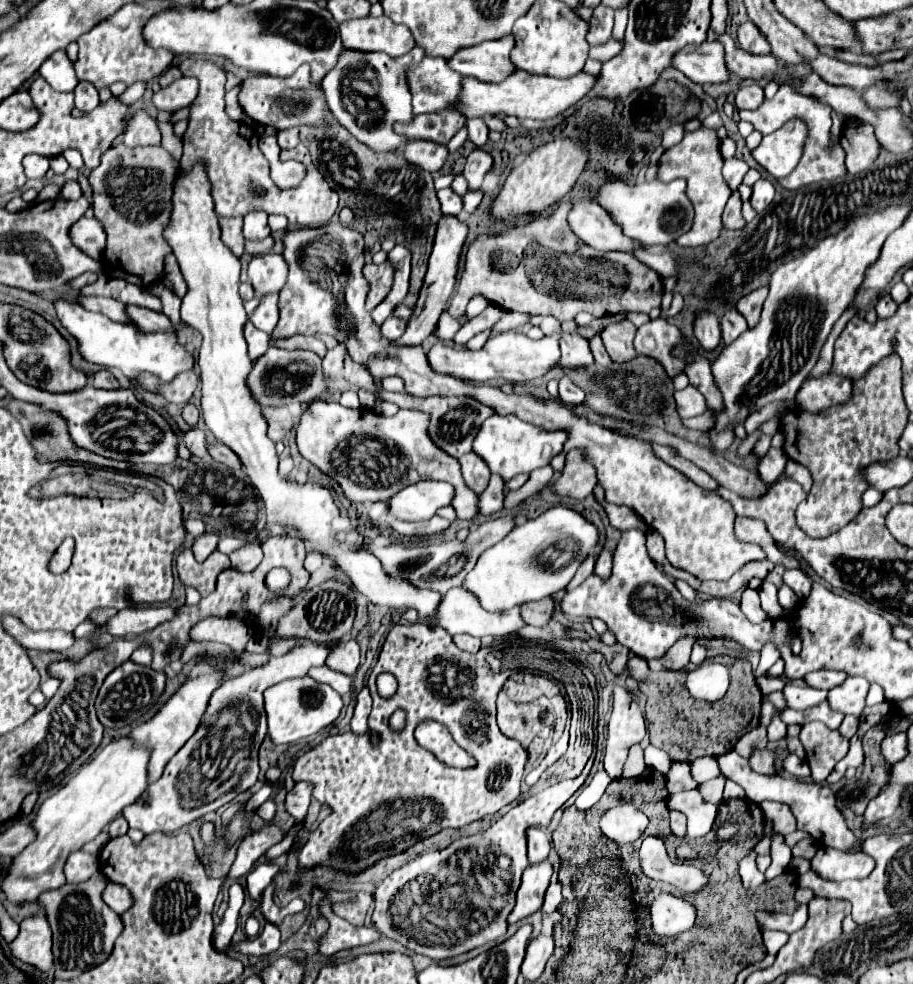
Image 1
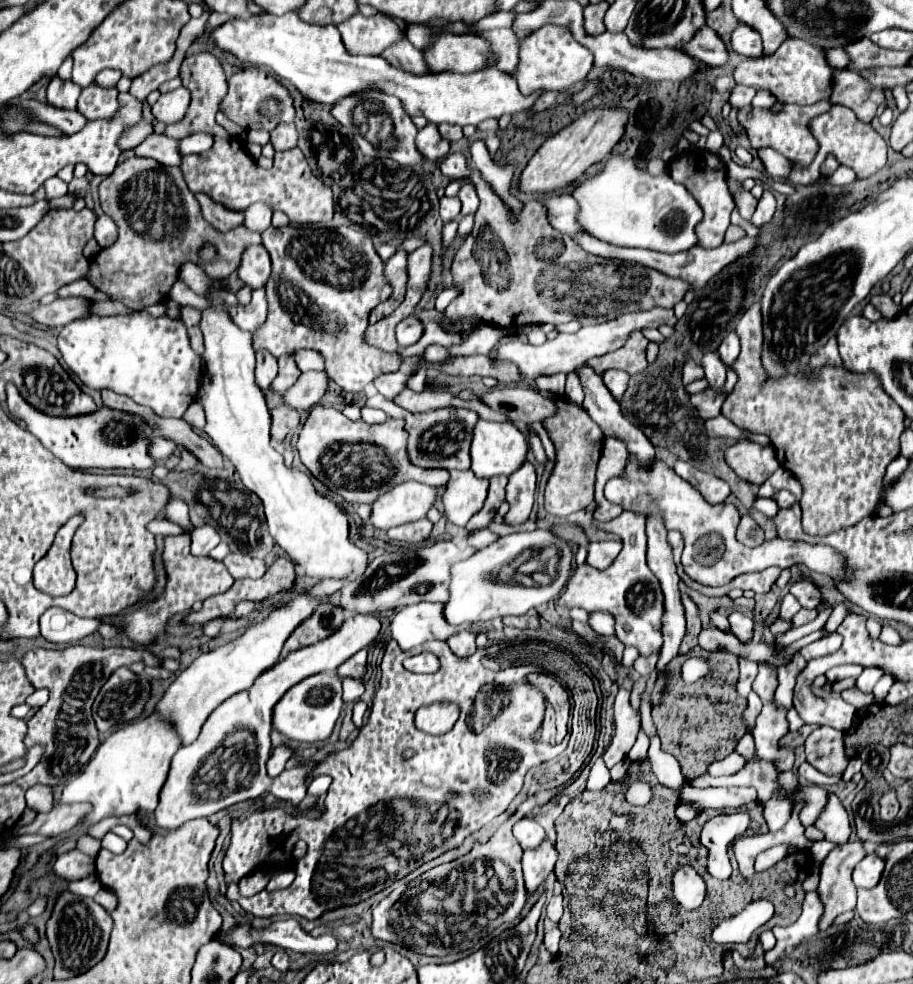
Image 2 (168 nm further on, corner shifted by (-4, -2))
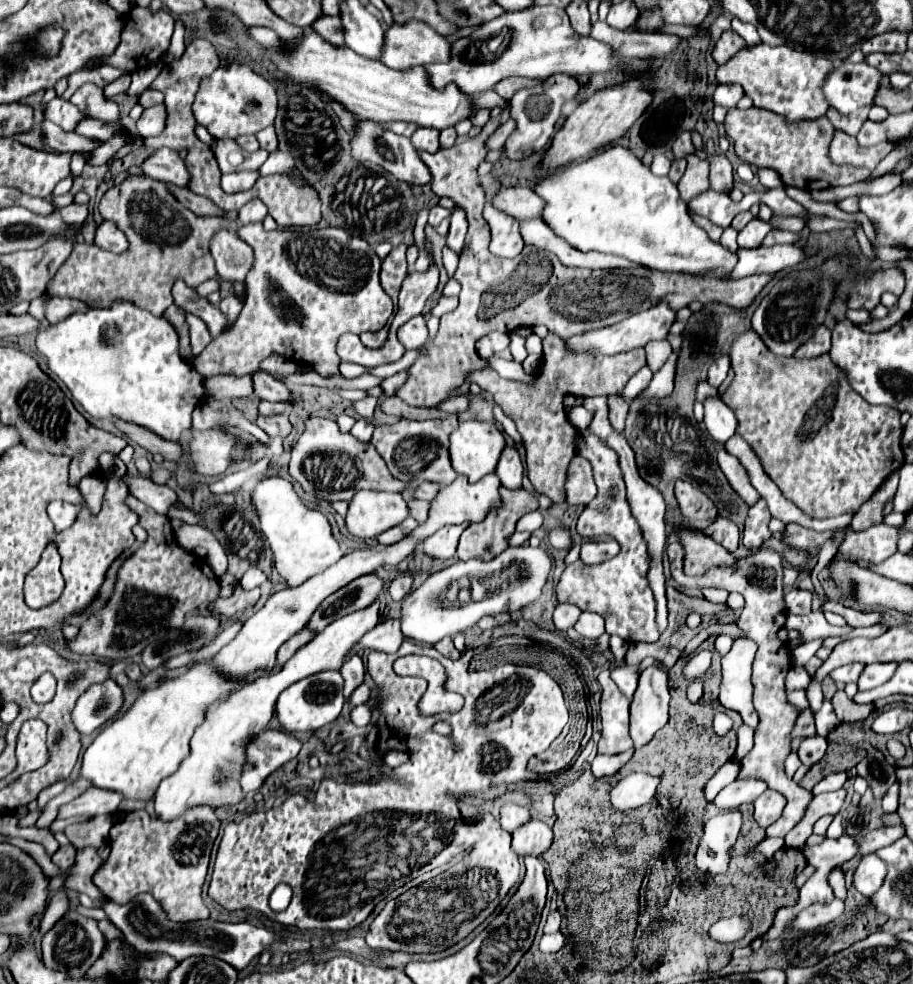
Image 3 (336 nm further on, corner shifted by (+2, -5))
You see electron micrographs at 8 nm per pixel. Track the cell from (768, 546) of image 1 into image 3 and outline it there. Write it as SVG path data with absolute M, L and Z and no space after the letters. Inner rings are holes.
M719 517L713 525L709 525L703 531L709 533L713 539L717 539L717 543L721 543L725 549L737 551L739 541L741 541L741 531L739 531L739 527L731 519Z

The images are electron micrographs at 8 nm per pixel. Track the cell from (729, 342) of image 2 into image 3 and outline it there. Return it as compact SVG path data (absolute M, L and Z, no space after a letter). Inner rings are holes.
M721 355L713 361L713 365L709 367L709 373L707 373L707 381L715 387L719 387L723 383L723 379L727 377L731 369L731 361L729 361L729 355Z

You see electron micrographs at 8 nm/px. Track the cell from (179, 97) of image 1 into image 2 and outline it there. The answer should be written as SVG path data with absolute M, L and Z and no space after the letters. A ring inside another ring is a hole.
M181 86L173 92L167 92L167 94L161 94L161 98L155 102L155 106L151 108L153 116L157 122L163 122L163 124L175 124L183 118L183 114L187 112L187 106L189 106L189 92Z

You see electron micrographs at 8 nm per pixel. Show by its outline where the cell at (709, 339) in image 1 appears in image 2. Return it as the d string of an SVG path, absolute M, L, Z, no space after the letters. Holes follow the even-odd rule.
M707 352L703 356L703 368L705 368L705 378L709 382L709 388L715 390L715 392L721 392L723 390L723 384L725 384L725 366L719 358L717 352Z

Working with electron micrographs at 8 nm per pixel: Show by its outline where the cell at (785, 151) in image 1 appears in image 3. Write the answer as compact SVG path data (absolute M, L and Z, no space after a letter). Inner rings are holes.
M835 129L833 133L833 141L829 145L829 159L835 165L851 165L851 167L865 167L869 171L873 171L881 159L893 149L895 145L885 141L879 143L875 147L859 147L857 139L847 135L845 131Z

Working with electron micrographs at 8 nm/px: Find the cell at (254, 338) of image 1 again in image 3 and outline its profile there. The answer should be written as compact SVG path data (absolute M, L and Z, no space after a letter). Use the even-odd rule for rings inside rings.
M261 369L253 375L253 389L259 399L267 399L267 401L289 399L289 389L285 387L285 383L273 379L269 373L265 373Z

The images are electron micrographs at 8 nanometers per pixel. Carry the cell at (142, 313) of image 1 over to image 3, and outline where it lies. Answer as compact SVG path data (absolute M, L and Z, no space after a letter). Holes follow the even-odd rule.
M53 297L47 303L47 321L49 323L59 323L63 319L67 319L73 313L81 313L87 311L87 305L83 301L77 299L63 299L63 297Z

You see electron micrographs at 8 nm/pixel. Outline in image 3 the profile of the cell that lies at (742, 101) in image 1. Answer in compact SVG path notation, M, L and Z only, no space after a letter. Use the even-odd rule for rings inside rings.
M719 85L713 93L713 101L715 101L715 105L721 105L725 109L733 109L733 107L737 107L737 103L743 95L745 95L745 91L741 89L741 85Z

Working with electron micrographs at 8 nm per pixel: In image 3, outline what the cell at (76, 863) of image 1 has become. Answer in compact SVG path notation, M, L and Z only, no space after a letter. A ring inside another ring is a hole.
M59 847L59 851L53 855L53 863L59 867L59 869L69 869L75 861L75 847Z

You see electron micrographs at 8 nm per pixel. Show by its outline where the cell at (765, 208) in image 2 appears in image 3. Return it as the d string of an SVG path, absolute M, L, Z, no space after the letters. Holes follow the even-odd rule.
M753 217L743 231L739 231L739 237L737 237L737 243L739 247L745 247L745 249L753 249L753 247L759 247L763 237L769 233L769 223Z

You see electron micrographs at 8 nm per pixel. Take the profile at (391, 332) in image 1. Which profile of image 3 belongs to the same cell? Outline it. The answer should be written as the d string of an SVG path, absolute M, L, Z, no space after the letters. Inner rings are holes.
M417 315L411 321L407 321L405 325L401 325L397 331L397 337L405 349L417 349L417 347L425 345L427 343L427 327L425 327L423 315Z

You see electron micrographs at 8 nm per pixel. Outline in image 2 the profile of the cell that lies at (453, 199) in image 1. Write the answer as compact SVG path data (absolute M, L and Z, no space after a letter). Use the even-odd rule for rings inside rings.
M443 196L443 198L441 198L441 208L439 208L439 214L441 214L443 222L457 220L457 218L459 218L459 212L461 212L459 198L447 198L447 196Z

